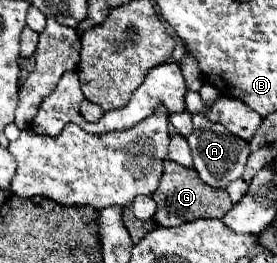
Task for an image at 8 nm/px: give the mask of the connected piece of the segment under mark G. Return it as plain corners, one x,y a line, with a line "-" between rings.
164,161
164,175
152,199
158,205
154,221
162,227
178,227
182,223
196,221
200,217
222,219
232,209
232,203
226,191
214,191
212,187
206,187
206,183
202,183
202,179
194,169
178,167
174,161

